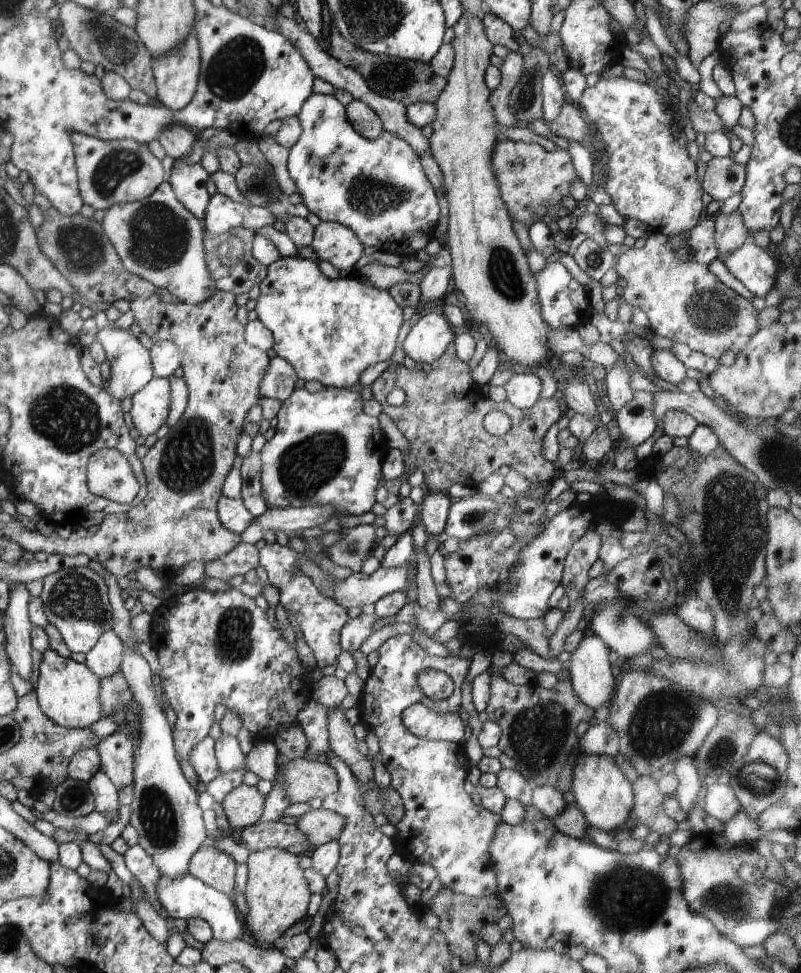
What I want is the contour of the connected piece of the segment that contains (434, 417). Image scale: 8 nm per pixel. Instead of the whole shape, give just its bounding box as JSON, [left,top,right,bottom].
[370,344,562,492]

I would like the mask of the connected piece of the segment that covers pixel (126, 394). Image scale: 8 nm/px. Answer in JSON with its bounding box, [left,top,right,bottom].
[96,324,156,401]

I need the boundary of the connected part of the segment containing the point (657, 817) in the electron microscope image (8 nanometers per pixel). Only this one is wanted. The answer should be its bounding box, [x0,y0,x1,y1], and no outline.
[607,775,677,838]

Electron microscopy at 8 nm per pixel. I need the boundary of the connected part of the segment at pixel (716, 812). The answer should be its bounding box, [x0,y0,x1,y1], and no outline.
[704,783,742,825]

